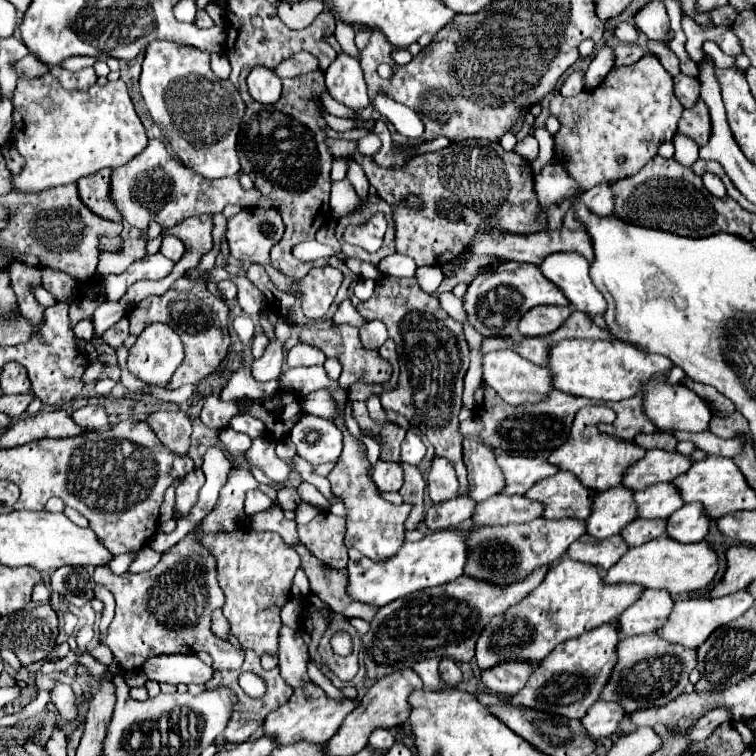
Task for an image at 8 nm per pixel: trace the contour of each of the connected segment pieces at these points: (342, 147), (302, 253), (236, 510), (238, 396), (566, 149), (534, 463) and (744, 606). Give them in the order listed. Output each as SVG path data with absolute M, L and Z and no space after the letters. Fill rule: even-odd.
M328 140L330 152L334 156L338 154L352 154L358 160L358 152L356 152L356 142L348 142L348 140Z
M310 240L310 242L298 244L294 248L294 256L298 260L316 260L316 258L322 258L322 256L332 256L332 248L320 244L316 240Z
M232 468L228 474L226 484L220 490L220 498L214 510L202 520L204 532L218 532L218 530L232 530L238 528L238 522L246 520L244 514L244 496L248 490L258 488L256 478L246 468Z
M242 368L242 370L236 370L232 374L232 378L228 380L226 388L220 392L220 398L222 400L242 400L244 396L248 396L252 400L260 400L260 396L270 396L276 390L280 390L280 382L278 380L256 382L250 376L250 370Z
M646 54L636 64L612 68L606 84L572 98L554 94L550 116L560 120L560 130L554 134L554 160L562 162L582 190L634 176L658 154L662 142L672 140L683 110L674 94L673 77L654 54ZM620 156L624 162L618 162Z
M502 454L498 456L498 466L506 476L506 488L502 494L526 494L528 488L532 488L532 484L558 472L542 456L528 458L528 456Z
M740 590L736 594L728 594L722 598L704 596L704 598L678 600L674 606L674 612L670 614L668 622L662 628L662 638L676 642L676 644L682 644L686 648L698 648L716 628L740 618L752 604L754 604L754 600L752 600L750 592L746 592L746 590Z

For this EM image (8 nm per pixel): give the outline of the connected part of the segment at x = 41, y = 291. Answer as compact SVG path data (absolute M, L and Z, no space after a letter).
M34 286L34 288L32 288L32 294L34 294L34 298L36 298L42 306L52 306L52 304L56 304L56 298L54 298L46 288L42 288L42 286Z

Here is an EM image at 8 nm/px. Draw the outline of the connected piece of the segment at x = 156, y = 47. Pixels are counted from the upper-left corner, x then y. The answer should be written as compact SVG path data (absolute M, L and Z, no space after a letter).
M168 40L148 44L142 62L140 92L152 120L160 126L182 164L206 178L236 176L240 172L236 138L246 104L230 80L222 80L210 70L208 52L184 48Z

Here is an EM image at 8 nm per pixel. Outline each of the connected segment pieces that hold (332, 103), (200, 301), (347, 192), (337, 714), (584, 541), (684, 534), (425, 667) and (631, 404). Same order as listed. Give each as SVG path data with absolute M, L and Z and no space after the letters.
M324 91L321 94L320 100L328 113L336 117L356 120L355 111L347 108L343 104L333 99L328 91Z
M180 278L170 286L170 290L166 294L144 298L136 308L132 308L128 312L128 318L130 318L130 334L140 334L152 322L164 322L180 334L184 350L186 350L186 358L180 364L178 372L168 382L166 388L170 388L170 390L180 388L184 384L198 382L198 380L210 376L212 372L218 370L218 366L222 364L222 360L228 354L230 308L220 298L210 294L204 280Z
M346 178L332 182L330 203L332 203L332 214L334 214L334 216L346 214L346 212L356 204L354 188L352 188L352 184L348 184Z
M310 682L308 686L294 690L288 704L280 706L278 710L274 710L266 716L264 734L276 736L278 744L290 744L290 742L296 742L296 740L328 742L336 734L336 728L340 728L340 720L344 720L344 716L348 716L348 712L352 712L358 704L360 704L360 698L334 700L320 686Z
M580 536L570 548L568 548L568 556L572 560L578 562L586 562L592 564L596 568L600 568L602 572L610 570L626 552L630 550L630 546L624 542L624 538L618 536L610 536L608 540L592 540L592 536Z
M684 504L668 518L666 532L678 542L702 542L710 532L712 518L700 508L700 504Z
M434 657L426 659L426 662L420 662L420 664L414 664L414 666L412 666L414 672L420 672L424 689L442 690L445 688L438 669L440 661L441 658Z
M636 394L634 398L620 400L616 404L606 404L616 412L616 420L612 424L598 424L600 432L612 434L616 438L632 440L636 434L654 434L658 428L648 420L642 404L642 394Z

